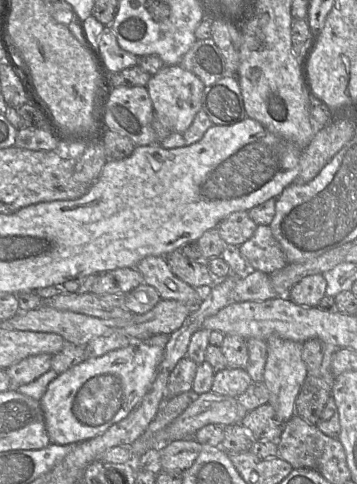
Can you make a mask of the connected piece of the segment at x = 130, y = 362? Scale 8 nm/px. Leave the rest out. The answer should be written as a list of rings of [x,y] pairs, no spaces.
[[[145,340],[111,351],[101,357],[86,358],[68,371],[58,374],[49,384],[40,403],[51,443],[68,445],[94,438],[112,425],[125,419],[141,402],[157,373],[165,348],[150,345]]]

